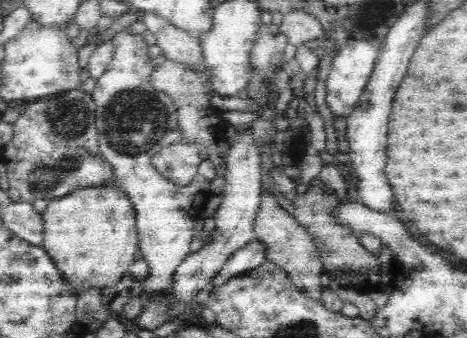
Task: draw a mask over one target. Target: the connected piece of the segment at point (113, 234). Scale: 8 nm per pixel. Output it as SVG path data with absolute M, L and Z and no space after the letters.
M118 182L96 187L72 190L62 198L54 199L43 213L43 242L41 246L62 271L66 282L80 290L88 287L113 286L126 275L138 253L136 210L126 189Z

